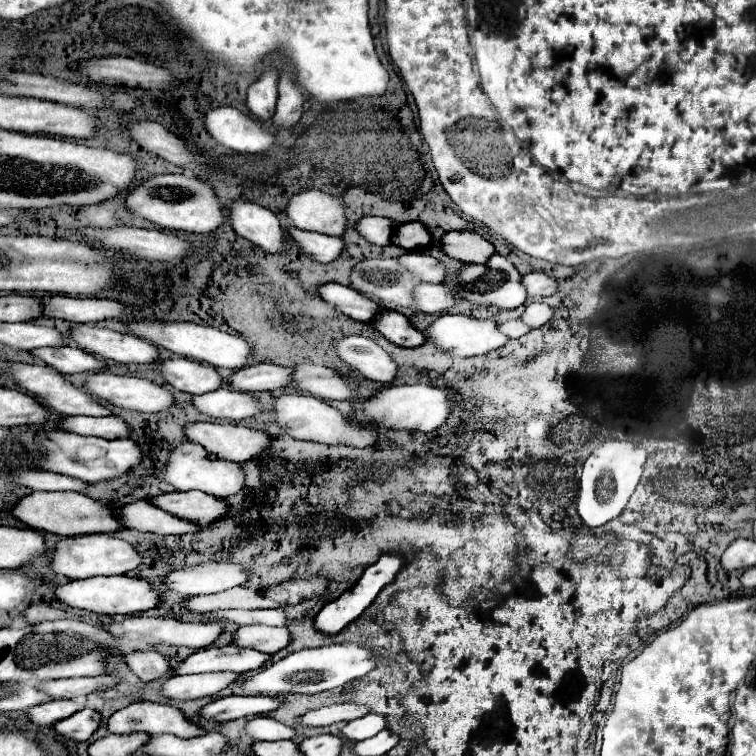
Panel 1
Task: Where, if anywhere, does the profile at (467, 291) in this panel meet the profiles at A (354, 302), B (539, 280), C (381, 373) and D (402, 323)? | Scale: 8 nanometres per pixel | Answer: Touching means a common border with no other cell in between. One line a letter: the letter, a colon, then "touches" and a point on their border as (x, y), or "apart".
A: apart
B: touches (522, 286)
C: apart
D: apart

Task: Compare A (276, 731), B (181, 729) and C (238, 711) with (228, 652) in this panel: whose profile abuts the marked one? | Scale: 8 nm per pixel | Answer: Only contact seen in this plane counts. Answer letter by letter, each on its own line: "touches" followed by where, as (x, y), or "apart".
A: apart
B: apart
C: apart

